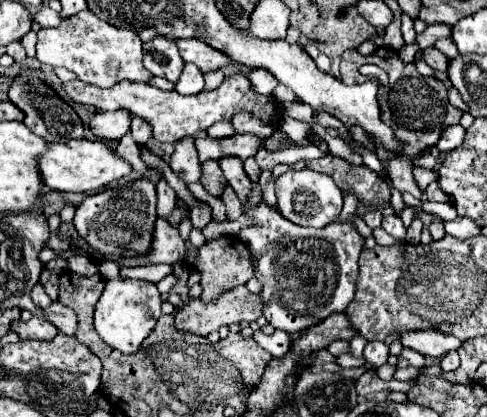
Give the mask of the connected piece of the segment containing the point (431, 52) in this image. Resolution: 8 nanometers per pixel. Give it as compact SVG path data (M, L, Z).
M428 47L422 51L422 59L432 67L432 69L438 69L438 71L446 71L448 69L448 57L442 55L436 47Z

